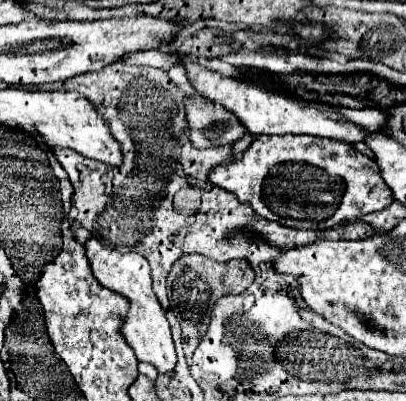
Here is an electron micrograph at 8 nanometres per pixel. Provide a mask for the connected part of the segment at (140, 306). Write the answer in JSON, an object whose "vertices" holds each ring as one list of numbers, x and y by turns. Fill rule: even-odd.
{"vertices":[[91,237,87,241,85,253,89,257,89,263,91,263,91,269,93,269,93,275,97,277,97,281,107,289,125,295,131,301,131,309,125,317,121,333,123,333,127,345,135,351,137,361,155,365,159,369,159,373,173,371,175,363,177,363,177,353,175,353,171,329,169,329,169,323,165,317,165,309,161,307,159,299,155,297,155,293,151,289,151,275,149,275,147,259,133,251,121,253,115,249,107,249,95,237]]}

